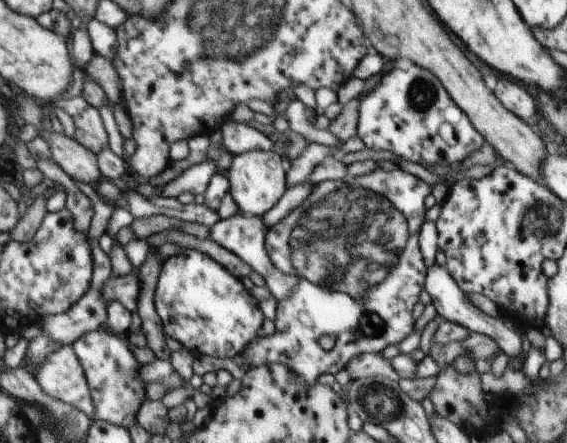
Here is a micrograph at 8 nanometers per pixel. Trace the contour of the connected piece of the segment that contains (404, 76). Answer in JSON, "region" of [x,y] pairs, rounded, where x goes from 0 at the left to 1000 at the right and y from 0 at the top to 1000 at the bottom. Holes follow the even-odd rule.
{"region":[[[734,144],[716,160],[697,153],[681,160],[667,187],[633,223],[630,262],[628,307],[646,332],[658,339],[665,334],[670,341],[688,341],[688,345],[695,345],[713,361],[727,363],[727,368],[735,368],[750,381],[757,372],[810,368],[834,341],[840,341],[854,316],[841,296],[836,296],[838,284],[827,271],[825,260],[792,217],[772,174]],[[780,278],[794,278],[797,284],[804,314],[801,327],[790,327],[772,302],[772,287]]]}

